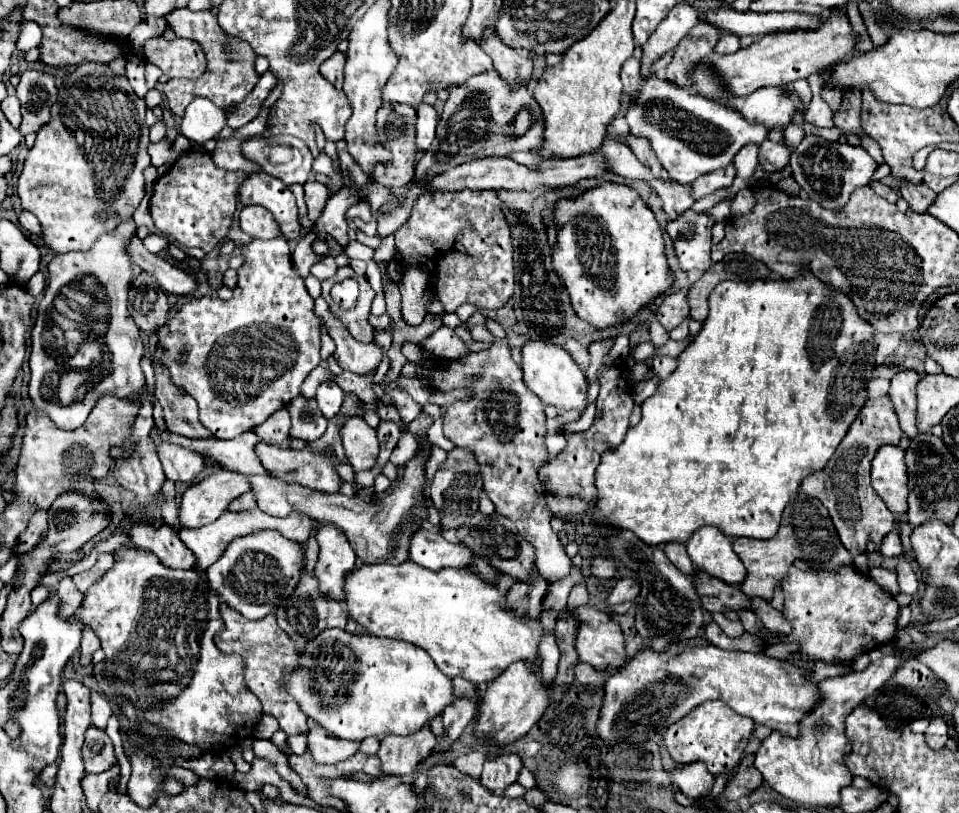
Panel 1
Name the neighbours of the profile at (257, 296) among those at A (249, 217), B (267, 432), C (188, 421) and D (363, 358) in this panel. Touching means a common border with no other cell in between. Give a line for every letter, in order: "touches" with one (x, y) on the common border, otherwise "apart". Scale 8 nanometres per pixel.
A: touches (267, 239)
B: touches (269, 416)
C: touches (185, 393)
D: touches (315, 314)

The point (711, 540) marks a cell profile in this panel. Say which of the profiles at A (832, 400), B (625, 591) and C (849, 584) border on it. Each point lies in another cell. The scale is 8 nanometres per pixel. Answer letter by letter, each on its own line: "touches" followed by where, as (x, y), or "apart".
A: touches (713, 527)
B: apart
C: apart

